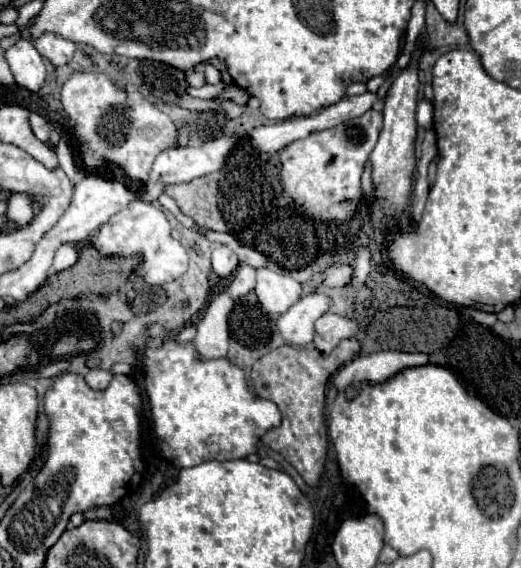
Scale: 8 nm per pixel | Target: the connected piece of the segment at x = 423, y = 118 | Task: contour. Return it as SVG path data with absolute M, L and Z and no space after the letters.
M423 99L419 103L419 107L417 107L417 123L423 129L431 129L433 127L433 105L427 99Z

